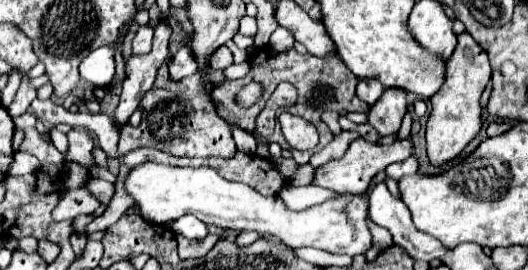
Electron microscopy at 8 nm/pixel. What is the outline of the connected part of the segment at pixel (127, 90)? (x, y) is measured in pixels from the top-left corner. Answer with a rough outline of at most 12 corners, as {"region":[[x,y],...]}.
{"region":[[154,28],[152,52],[130,56],[116,122],[124,126],[168,58],[172,28]]}

